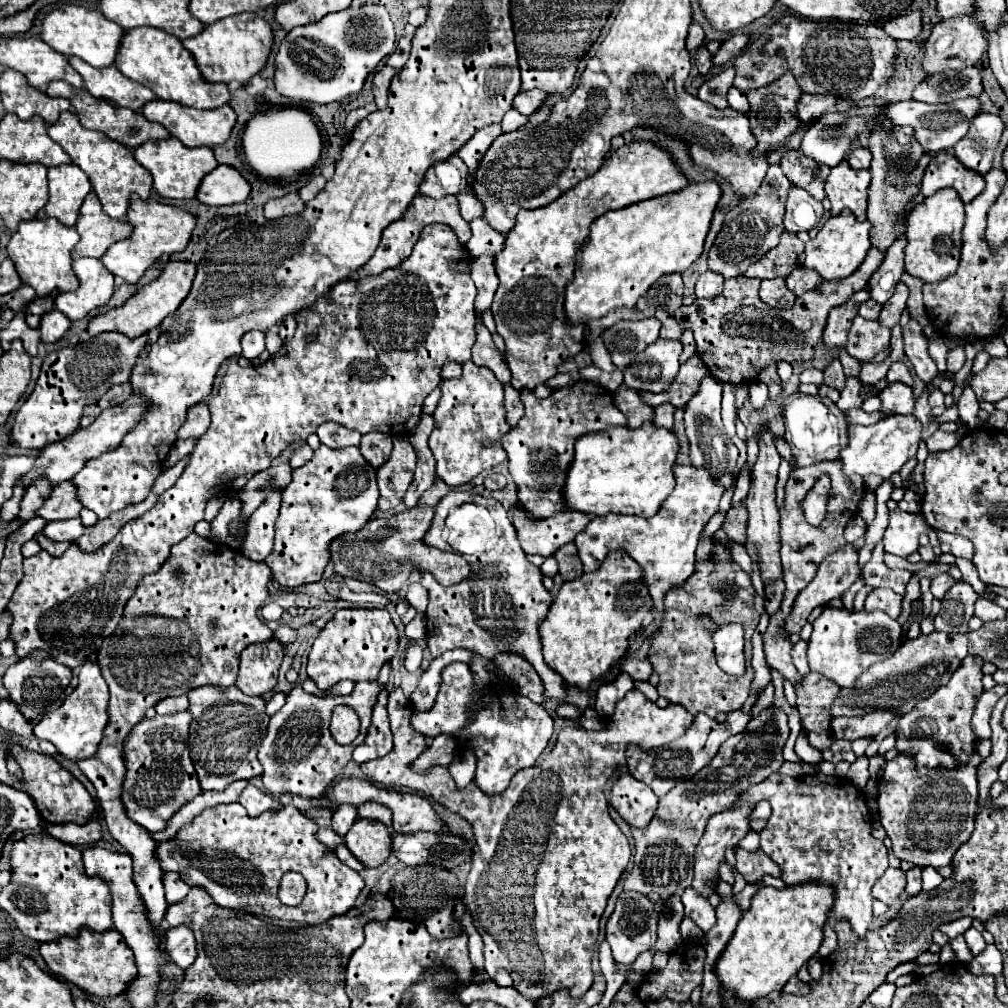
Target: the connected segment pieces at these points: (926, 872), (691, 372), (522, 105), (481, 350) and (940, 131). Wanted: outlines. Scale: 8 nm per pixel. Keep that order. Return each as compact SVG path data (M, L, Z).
M925 867L922 869L922 890L932 891L936 889L944 878L933 867Z
M692 357L692 359L688 359L686 363L680 365L680 371L674 379L674 387L668 389L668 395L666 395L666 391L658 393L658 395L650 393L650 395L642 395L642 399L646 399L646 403L652 405L652 407L658 407L664 401L674 403L676 407L684 407L684 403L690 401L690 395L698 389L702 375L704 375L702 361L698 357Z
M538 89L526 91L526 93L518 93L514 97L514 109L520 111L522 115L532 115L532 113L536 113L544 105L546 97L548 95L544 91L538 91Z
M476 317L476 343L472 347L472 361L476 365L484 365L484 367L492 369L494 375L502 383L510 381L510 369L508 369L504 357L500 355L500 351L496 349L490 331L484 327L482 317Z
M966 97L966 99L956 99L954 103L920 103L920 101L900 101L900 103L890 103L880 109L880 113L886 111L890 119L894 119L894 125L912 125L914 127L914 139L918 139L926 151L948 151L954 147L966 133L972 123L972 119L982 111L982 103L978 97Z

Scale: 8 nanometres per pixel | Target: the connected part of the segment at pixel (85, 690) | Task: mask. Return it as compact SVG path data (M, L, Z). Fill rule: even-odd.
M86 661L80 669L80 675L78 675L78 687L64 699L64 703L56 711L46 713L34 725L34 735L38 739L46 739L46 741L54 743L58 753L62 753L68 759L80 761L80 759L94 755L94 751L98 749L98 743L102 739L102 731L106 727L108 695L110 693L108 693L108 687L106 687L106 681L100 673L98 663Z

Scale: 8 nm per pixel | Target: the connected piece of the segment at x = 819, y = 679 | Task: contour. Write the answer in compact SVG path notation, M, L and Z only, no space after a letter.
M814 671L804 675L796 687L796 709L802 731L806 733L808 743L818 751L832 745L826 727L830 725L828 707L834 701L834 695L838 695L838 685Z

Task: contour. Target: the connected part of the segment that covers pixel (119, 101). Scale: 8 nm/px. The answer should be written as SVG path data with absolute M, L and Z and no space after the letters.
M68 59L68 61L82 75L86 89L98 99L112 101L112 105L140 111L146 103L158 99L148 87L124 77L116 67L96 69L90 67L88 63L82 63L82 59Z

